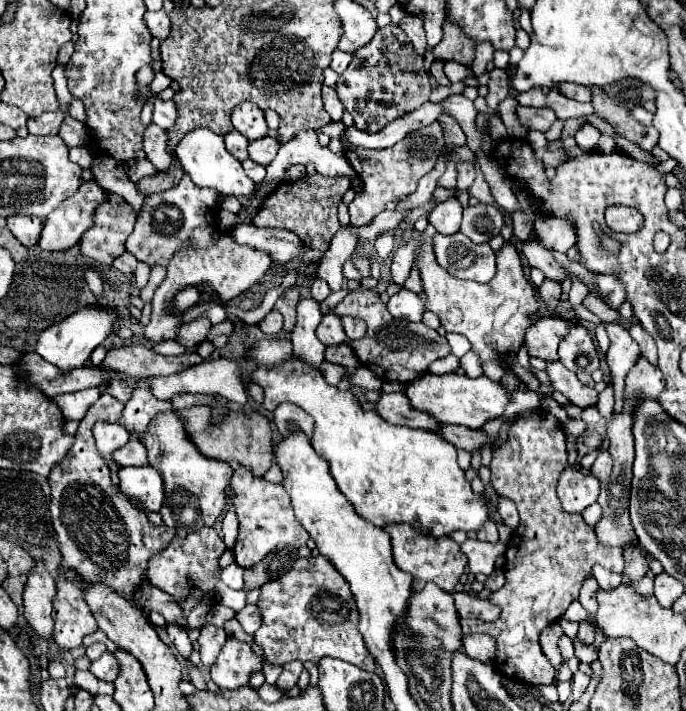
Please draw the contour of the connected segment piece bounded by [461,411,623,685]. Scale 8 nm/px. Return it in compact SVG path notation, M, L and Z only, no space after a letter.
M539 411L527 413L531 415L511 427L509 441L493 451L491 461L491 485L495 493L511 499L521 515L505 553L507 583L491 595L491 601L499 605L503 613L493 623L461 619L461 627L465 635L487 633L497 641L497 671L501 671L501 675L539 685L555 681L555 669L541 651L539 633L563 617L569 603L579 597L579 589L595 565L621 573L623 553L619 547L597 543L595 527L589 527L581 515L563 511L555 495L557 479L567 467L563 429L555 419L545 419Z

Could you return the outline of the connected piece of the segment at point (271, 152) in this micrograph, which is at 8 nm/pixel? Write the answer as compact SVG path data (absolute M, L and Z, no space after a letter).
M261 137L261 139L249 143L249 157L259 165L271 163L275 159L277 151L279 151L279 143L273 137Z

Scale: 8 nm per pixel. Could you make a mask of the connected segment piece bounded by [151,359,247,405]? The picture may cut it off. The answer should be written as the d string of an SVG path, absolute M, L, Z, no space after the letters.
M213 359L213 361L203 361L191 369L185 369L177 375L169 375L169 377L155 377L151 379L151 391L157 399L169 399L177 393L207 393L207 395L221 395L229 401L235 401L239 405L243 405L245 399L245 387L241 383L241 373L239 367L229 361L229 359Z

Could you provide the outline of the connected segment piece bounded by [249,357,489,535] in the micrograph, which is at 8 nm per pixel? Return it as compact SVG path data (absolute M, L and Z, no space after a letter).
M291 357L275 367L257 367L249 375L249 379L263 387L265 391L263 407L267 411L275 411L279 403L291 401L305 409L315 419L311 445L329 461L331 475L339 491L353 503L353 507L363 519L375 523L377 527L385 527L389 523L411 523L421 529L427 529L431 535L449 535L459 529L477 531L489 519L485 501L471 491L465 473L457 465L455 447L451 443L445 443L445 439L437 439L437 433L397 427L387 423L375 411L365 413L359 399L351 391L339 391L337 387L329 385L319 369L301 363L301 359L297 357Z

